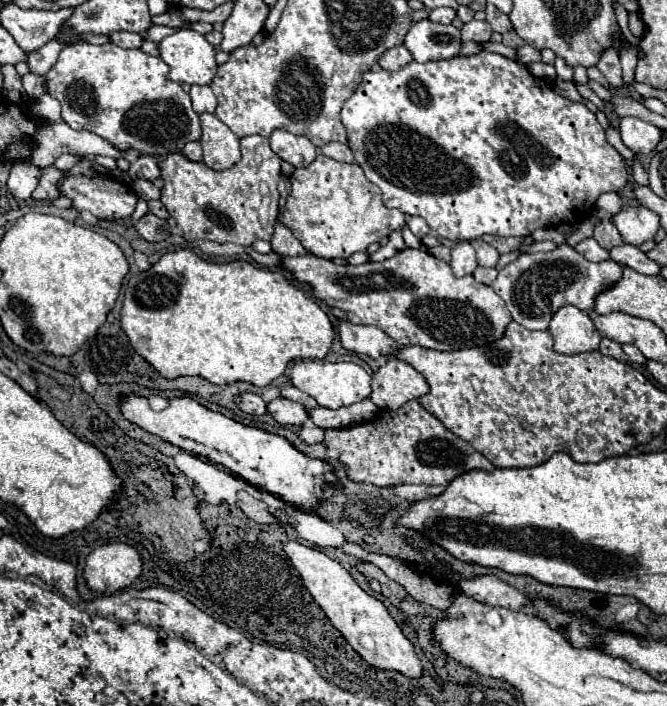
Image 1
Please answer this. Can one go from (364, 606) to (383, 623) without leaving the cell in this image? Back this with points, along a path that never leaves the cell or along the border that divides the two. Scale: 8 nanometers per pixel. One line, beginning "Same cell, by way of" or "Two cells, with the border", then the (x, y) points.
Same cell, by way of (374, 614)

